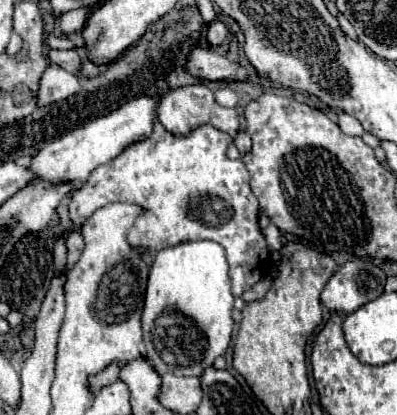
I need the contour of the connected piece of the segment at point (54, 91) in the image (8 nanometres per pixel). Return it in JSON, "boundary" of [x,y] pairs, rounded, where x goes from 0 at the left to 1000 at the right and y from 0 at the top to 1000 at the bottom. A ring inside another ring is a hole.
{"boundary":[[[128,152],[103,186],[98,224],[93,224],[93,253],[113,258],[128,248],[144,248],[164,234],[189,229],[199,214],[204,214],[199,190],[184,176],[169,176],[149,157]]]}

